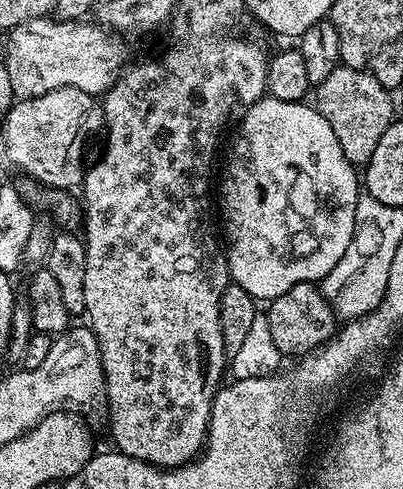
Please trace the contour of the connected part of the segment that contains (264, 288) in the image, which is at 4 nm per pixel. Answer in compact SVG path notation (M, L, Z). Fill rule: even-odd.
M267 95L257 99L253 105L249 105L244 110L242 116L239 118L238 125L240 124L240 130L236 133L236 142L232 145L232 158L228 161L228 166L224 169L224 182L219 182L218 185L218 209L224 212L224 229L222 225L222 233L226 238L226 256L228 258L228 276L238 286L244 288L251 297L257 302L269 303L275 300L276 297L286 294L286 291L290 290L290 287L294 287L298 283L306 283L307 281L320 283L323 282L324 276L334 268L338 263L338 259L342 259L342 255L346 255L346 247L350 247L352 242L352 236L356 234L356 220L354 219L354 211L356 210L356 204L358 199L362 196L362 185L358 180L358 169L357 166L352 165L346 159L346 155L342 155L342 147L338 147L338 138L334 136L334 130L330 127L330 123L326 123L324 116L318 112L311 104L305 103L304 101L287 101L286 99L274 99Z

